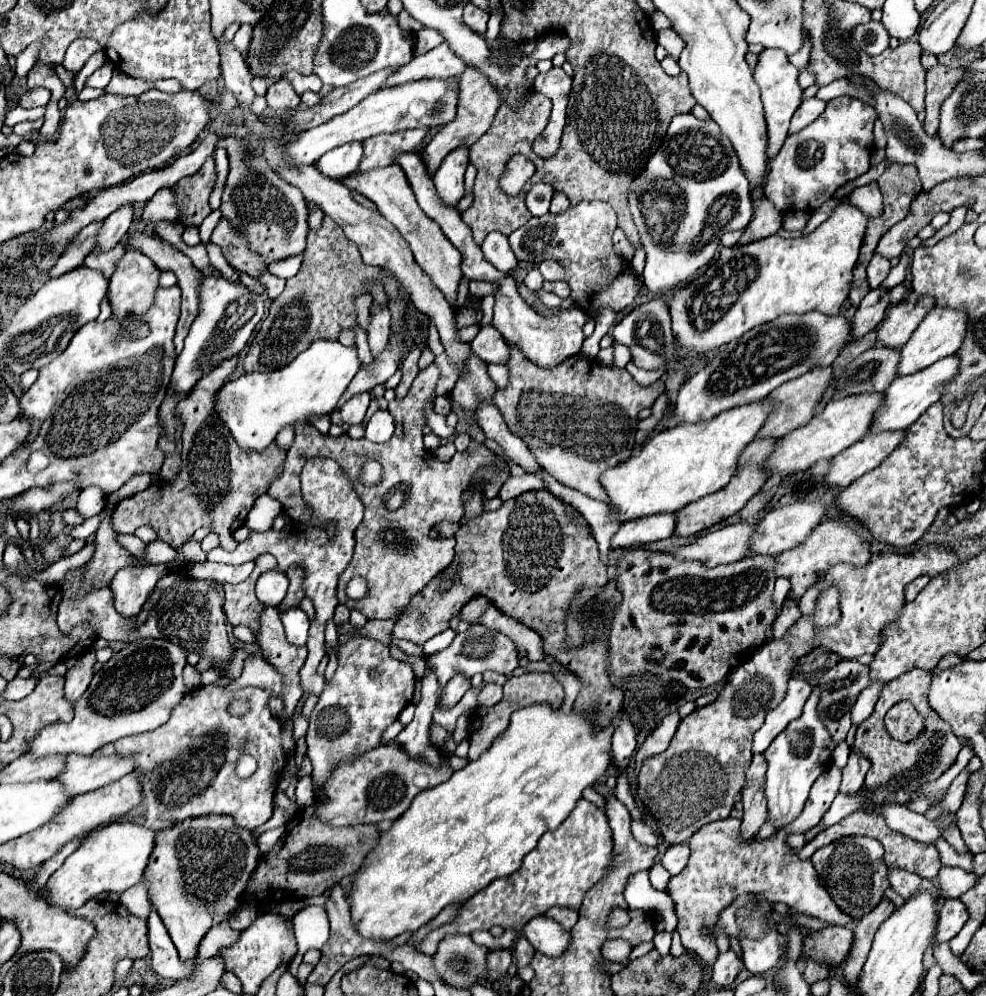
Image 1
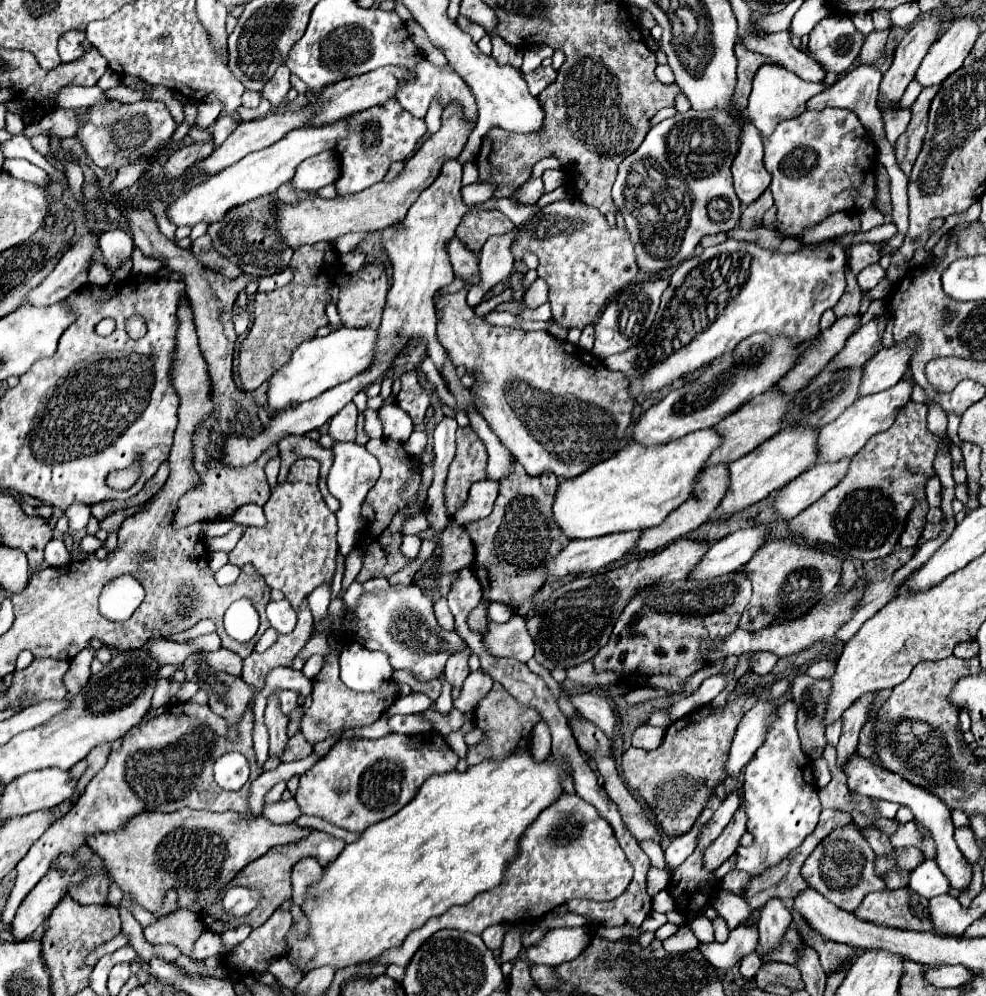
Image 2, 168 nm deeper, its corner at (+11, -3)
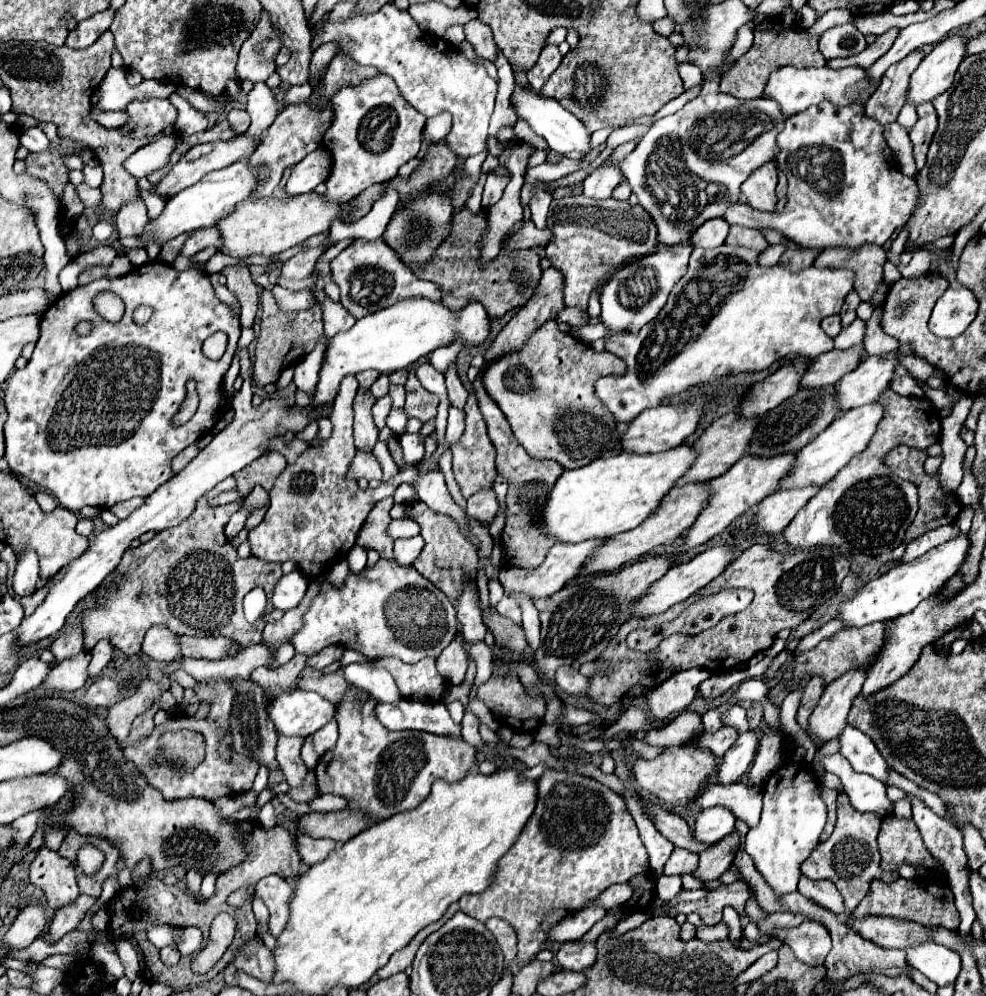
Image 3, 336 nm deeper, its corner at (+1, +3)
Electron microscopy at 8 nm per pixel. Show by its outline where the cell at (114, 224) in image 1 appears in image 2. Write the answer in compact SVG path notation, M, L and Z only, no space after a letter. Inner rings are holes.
M88 231L80 239L74 241L74 245L68 247L68 251L62 255L54 271L36 287L28 293L26 303L32 305L52 305L60 299L66 299L74 291L82 289L88 279L88 265L94 259L96 253L96 243L98 243L98 233Z

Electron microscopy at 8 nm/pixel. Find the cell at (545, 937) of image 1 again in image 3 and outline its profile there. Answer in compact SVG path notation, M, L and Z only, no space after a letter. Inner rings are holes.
M578 941L574 943L564 943L560 947L560 951L556 953L556 961L570 971L582 971L588 969L596 963L596 945L594 943L586 943L580 945Z

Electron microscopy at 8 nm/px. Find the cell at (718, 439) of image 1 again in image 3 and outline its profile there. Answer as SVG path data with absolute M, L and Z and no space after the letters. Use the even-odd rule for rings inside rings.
M678 445L650 455L618 453L606 459L596 459L580 469L564 471L554 483L542 509L542 533L558 543L580 543L596 537L608 539L634 529L654 513L658 501L674 487L676 479L682 477L692 463L694 449L690 445Z

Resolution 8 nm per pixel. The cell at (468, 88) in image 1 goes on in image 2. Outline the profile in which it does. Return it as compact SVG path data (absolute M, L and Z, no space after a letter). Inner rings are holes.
M450 103L442 113L442 127L434 135L430 135L424 145L404 163L404 169L398 177L394 177L390 183L380 181L356 195L342 195L336 199L322 199L322 197L300 197L296 205L284 205L278 203L278 215L276 225L282 235L282 239L294 249L306 243L318 243L318 241L334 241L340 235L356 233L356 231L374 231L374 229L386 229L392 223L398 223L408 213L410 205L418 199L418 195L430 187L430 183L438 177L440 167L448 159L456 159L460 151L464 149L468 135L472 133L474 125L464 117L464 111L458 103Z

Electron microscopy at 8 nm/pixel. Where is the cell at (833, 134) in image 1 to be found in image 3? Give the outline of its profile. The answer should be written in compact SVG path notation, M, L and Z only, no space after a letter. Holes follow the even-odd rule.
M822 101L820 105L814 105L798 115L792 115L788 121L786 121L786 127L782 131L782 135L778 135L778 145L782 149L782 153L778 155L776 163L778 167L786 173L788 177L788 205L784 207L784 211L780 213L764 213L764 211L758 211L748 205L748 203L730 203L728 209L726 209L726 221L730 225L742 225L742 227L752 227L752 229L758 229L758 227L772 227L776 231L780 231L782 235L786 235L790 241L794 241L796 245L800 247L812 247L812 249L826 249L826 247L846 247L846 249L856 249L860 247L862 243L876 243L876 245L884 245L890 235L898 229L898 227L904 227L906 221L910 219L910 215L916 211L918 207L918 201L920 201L920 193L918 193L918 187L916 187L916 179L914 177L906 177L896 161L894 161L894 155L892 155L892 149L886 145L884 137L882 137L882 127L878 127L876 121L870 121L864 113L862 113L862 105L860 103L854 103L854 105L846 105L846 107L840 107L840 105L834 105L830 101Z

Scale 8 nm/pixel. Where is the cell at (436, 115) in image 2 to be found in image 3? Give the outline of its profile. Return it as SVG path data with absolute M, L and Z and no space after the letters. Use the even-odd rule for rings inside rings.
M440 113L436 117L430 117L426 121L426 127L424 127L424 137L432 145L436 145L438 141L444 141L446 139L446 135L450 133L450 125L452 125L452 121L450 121L450 115L448 113Z

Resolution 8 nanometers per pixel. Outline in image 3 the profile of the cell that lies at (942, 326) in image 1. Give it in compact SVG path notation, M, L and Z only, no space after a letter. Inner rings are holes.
M896 355L866 357L854 371L846 373L836 383L834 391L840 411L850 411L854 407L874 403L880 393L890 387L896 365Z

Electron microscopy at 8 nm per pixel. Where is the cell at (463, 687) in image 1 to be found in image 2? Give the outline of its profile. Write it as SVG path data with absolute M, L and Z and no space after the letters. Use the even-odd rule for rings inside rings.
M468 647L456 655L452 655L446 663L446 671L444 671L444 677L446 677L446 683L452 687L452 689L460 689L464 685L464 679L468 677L470 669L468 669L468 657L470 657L470 651Z

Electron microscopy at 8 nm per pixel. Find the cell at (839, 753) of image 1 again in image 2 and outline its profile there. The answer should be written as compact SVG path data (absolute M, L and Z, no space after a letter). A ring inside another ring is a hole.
M824 757L816 759L816 761L812 763L812 767L814 767L816 785L818 785L818 787L826 787L826 785L830 783L830 779L832 779L832 775L830 775L830 769L828 769L828 763L826 763L826 759L824 759Z

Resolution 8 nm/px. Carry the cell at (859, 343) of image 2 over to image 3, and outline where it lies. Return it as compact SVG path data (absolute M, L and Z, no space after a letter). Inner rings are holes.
M864 345L850 347L846 351L832 349L830 353L822 353L816 359L812 359L810 367L800 379L800 389L824 389L828 385L834 385L842 375L850 373L858 367L858 357L862 353Z

